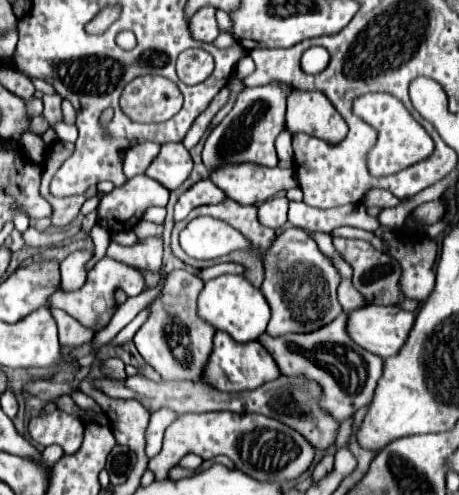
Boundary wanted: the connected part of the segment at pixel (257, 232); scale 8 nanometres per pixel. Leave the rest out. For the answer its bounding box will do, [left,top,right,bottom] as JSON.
[192,198,276,244]

